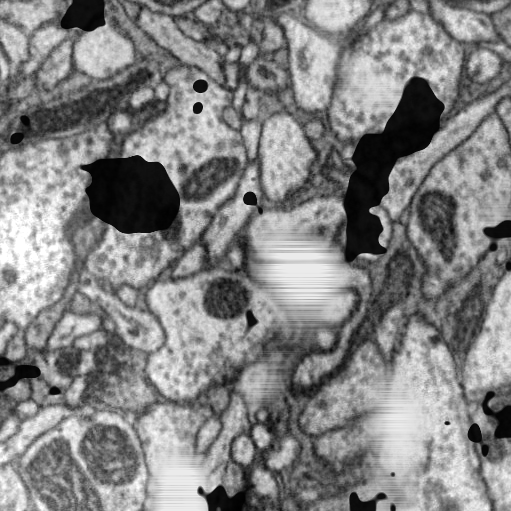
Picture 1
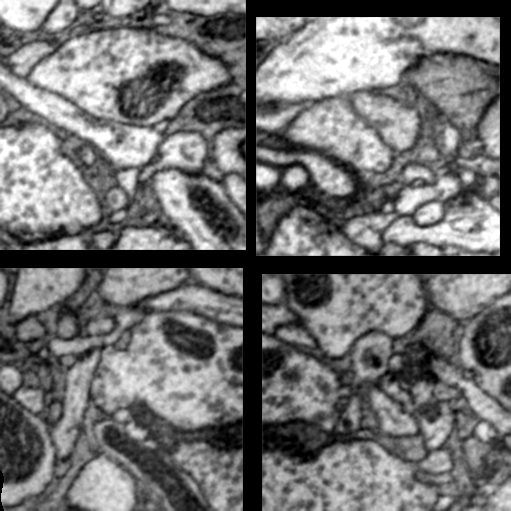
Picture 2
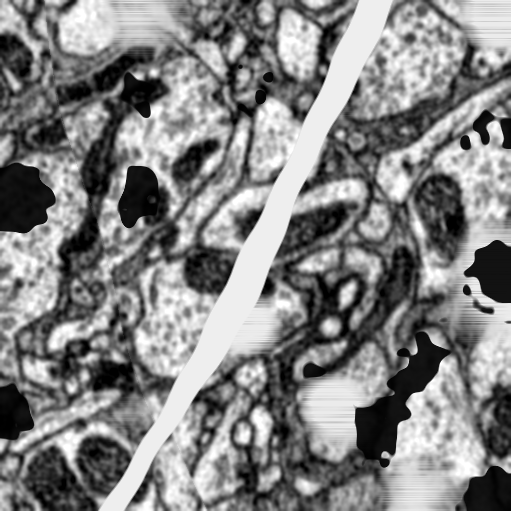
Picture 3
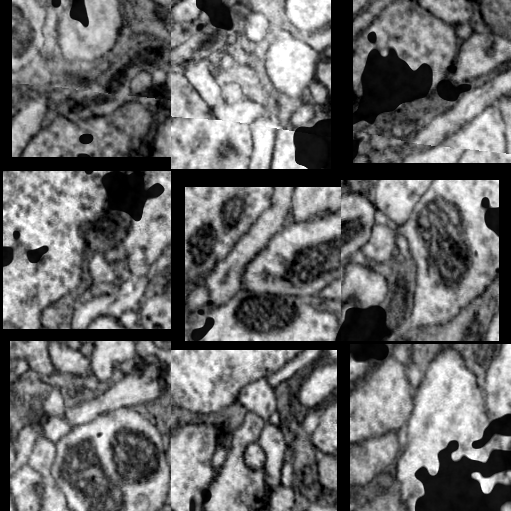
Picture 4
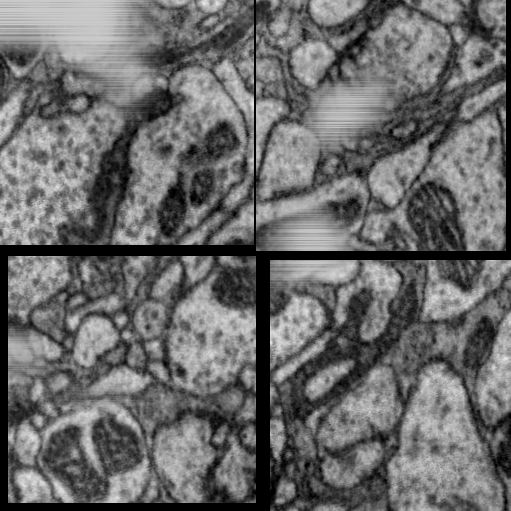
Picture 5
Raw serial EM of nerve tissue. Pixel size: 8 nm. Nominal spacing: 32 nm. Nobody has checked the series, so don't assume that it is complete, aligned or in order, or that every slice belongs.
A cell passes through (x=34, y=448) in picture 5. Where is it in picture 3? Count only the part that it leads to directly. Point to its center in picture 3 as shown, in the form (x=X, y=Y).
(x=10, y=466)

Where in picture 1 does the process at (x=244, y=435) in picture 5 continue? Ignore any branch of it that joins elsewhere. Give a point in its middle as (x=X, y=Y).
(x=244, y=451)

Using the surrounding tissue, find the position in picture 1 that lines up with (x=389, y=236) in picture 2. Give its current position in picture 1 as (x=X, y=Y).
(x=237, y=404)

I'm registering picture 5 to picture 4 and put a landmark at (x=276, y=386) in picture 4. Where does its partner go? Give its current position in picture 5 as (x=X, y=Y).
(x=280, y=380)

